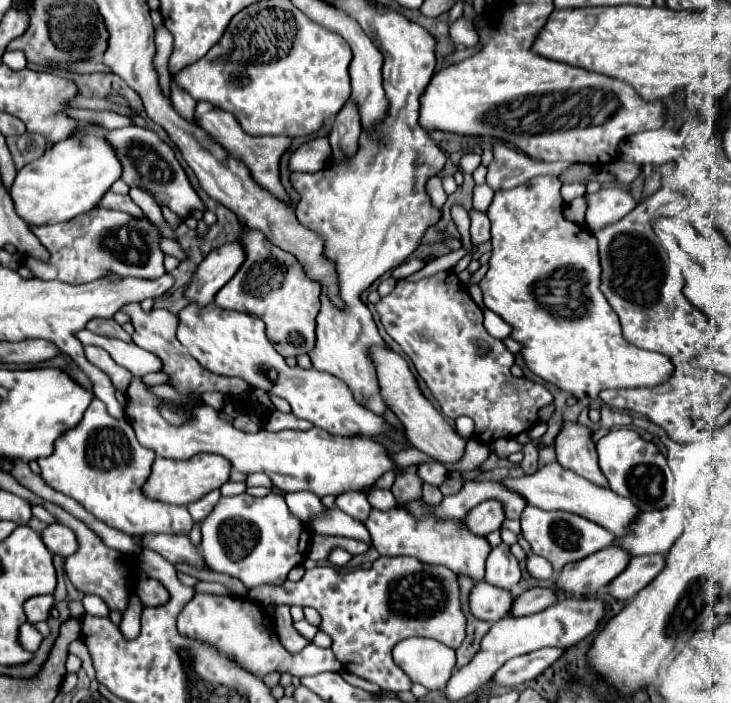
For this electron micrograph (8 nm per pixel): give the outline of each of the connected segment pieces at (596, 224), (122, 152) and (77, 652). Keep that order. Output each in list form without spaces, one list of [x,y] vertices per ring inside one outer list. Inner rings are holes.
[[[602,188],[594,194],[586,194],[586,224],[596,232],[604,228],[606,224],[618,222],[622,216],[626,216],[634,206],[636,200],[628,190],[622,188]]]
[[[140,126],[116,128],[116,130],[106,132],[106,142],[114,148],[122,164],[122,180],[128,186],[136,186],[136,188],[150,192],[158,204],[168,206],[182,218],[186,218],[192,208],[204,210],[204,204],[194,192],[194,188],[190,186],[186,172],[182,170],[180,162],[174,156],[174,150],[166,142],[162,142],[156,132],[148,128],[140,128]]]
[[[74,640],[74,642],[70,644],[70,648],[68,648],[68,650],[70,650],[70,652],[74,652],[74,656],[78,656],[78,658],[82,660],[82,666],[84,666],[84,670],[86,670],[88,678],[90,678],[90,680],[94,680],[94,666],[92,666],[92,660],[90,660],[90,654],[88,654],[88,650],[86,650],[84,642],[82,642],[82,640]]]

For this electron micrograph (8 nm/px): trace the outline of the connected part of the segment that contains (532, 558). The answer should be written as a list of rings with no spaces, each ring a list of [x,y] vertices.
[[[530,554],[526,558],[526,570],[538,580],[548,580],[552,576],[552,566],[544,558],[540,558],[536,554]]]

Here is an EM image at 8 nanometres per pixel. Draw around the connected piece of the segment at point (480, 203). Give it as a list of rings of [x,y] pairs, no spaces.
[[[476,186],[474,188],[474,208],[480,210],[480,212],[488,212],[488,206],[492,204],[492,198],[494,196],[488,196],[488,186]]]

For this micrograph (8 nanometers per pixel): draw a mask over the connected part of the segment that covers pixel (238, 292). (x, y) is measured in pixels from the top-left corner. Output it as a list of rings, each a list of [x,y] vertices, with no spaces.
[[[242,224],[238,242],[246,252],[246,260],[234,278],[222,288],[222,292],[216,294],[214,302],[226,310],[242,310],[258,316],[266,324],[268,340],[284,358],[308,354],[316,342],[314,328],[320,308],[320,284],[310,280],[296,256],[274,246],[270,240],[266,240],[266,236],[262,236],[262,232]]]

